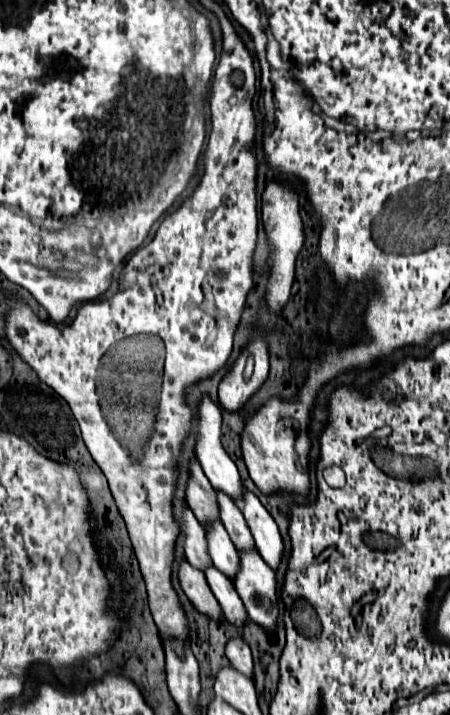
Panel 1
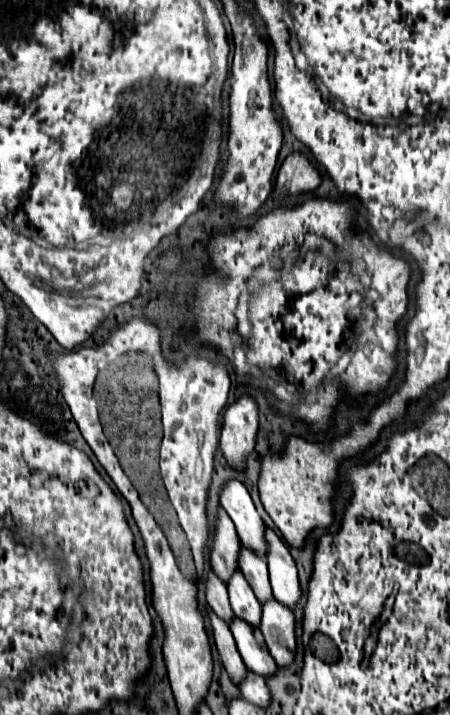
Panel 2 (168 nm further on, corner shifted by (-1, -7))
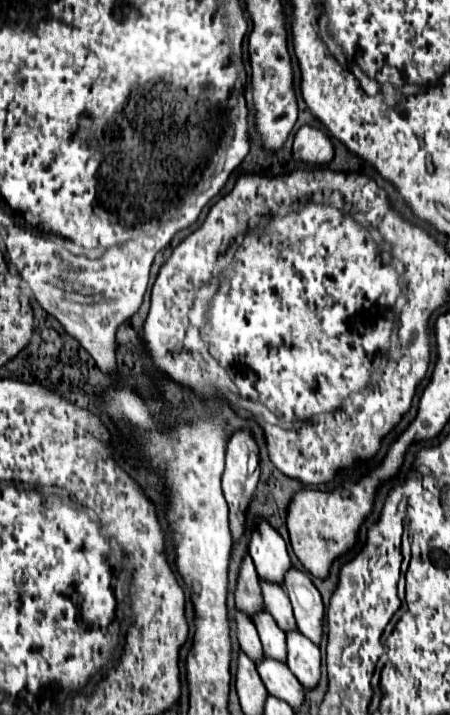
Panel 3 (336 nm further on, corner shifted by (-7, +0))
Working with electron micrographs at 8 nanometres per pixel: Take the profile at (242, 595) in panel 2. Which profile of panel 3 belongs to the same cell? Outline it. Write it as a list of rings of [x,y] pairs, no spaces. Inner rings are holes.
[[[256,611],[254,613],[254,625],[258,629],[260,641],[264,645],[264,653],[270,653],[270,657],[278,657],[280,661],[286,659],[286,637],[284,631],[276,625],[274,617],[268,611]]]

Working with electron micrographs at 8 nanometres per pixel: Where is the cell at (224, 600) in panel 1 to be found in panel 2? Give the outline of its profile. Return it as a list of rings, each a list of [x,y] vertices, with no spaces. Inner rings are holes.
[[[234,618],[230,624],[230,630],[234,634],[238,652],[246,664],[246,668],[262,678],[272,676],[272,672],[276,672],[278,664],[272,660],[264,636],[262,632],[258,632],[256,628],[252,628],[250,624],[246,624],[240,618]]]

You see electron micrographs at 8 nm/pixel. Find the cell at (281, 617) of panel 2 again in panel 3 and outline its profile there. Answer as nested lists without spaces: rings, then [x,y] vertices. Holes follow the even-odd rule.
[[[298,629],[286,631],[286,663],[304,687],[316,687],[320,679],[320,649]]]

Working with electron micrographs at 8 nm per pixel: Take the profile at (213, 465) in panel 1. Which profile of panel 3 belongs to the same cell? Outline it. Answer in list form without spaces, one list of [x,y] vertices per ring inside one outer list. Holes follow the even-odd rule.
[[[258,519],[252,525],[248,551],[260,577],[282,583],[286,569],[290,569],[290,557],[286,551],[286,541],[268,521]]]

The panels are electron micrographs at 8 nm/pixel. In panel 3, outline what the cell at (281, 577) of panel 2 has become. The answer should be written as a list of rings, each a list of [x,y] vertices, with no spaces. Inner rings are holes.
[[[290,567],[284,577],[284,591],[290,597],[298,629],[318,645],[324,631],[324,605],[318,589],[304,571]]]

